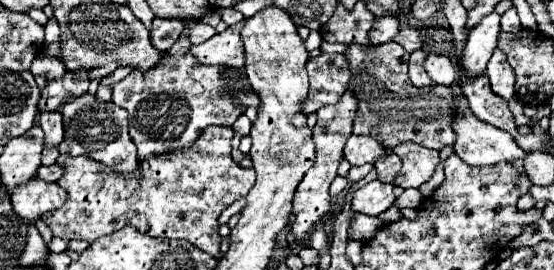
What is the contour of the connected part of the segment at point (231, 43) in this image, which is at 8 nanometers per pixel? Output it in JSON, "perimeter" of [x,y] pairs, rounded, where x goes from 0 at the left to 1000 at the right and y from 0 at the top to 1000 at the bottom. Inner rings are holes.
{"perimeter":[[[442,78],[410,100],[403,122],[384,130],[377,152],[363,167],[348,167],[345,189],[363,219],[363,233],[377,241],[406,241],[406,248],[439,248],[442,241],[442,189],[435,152],[435,107]]]}

